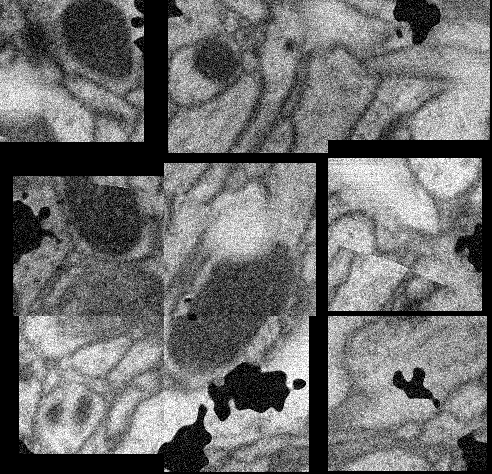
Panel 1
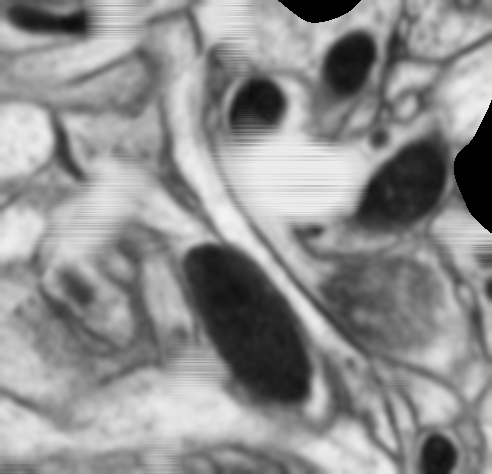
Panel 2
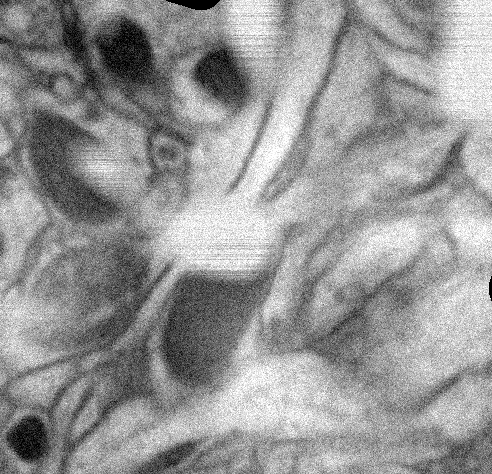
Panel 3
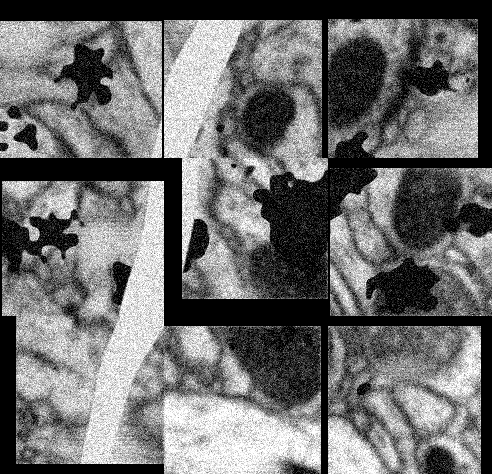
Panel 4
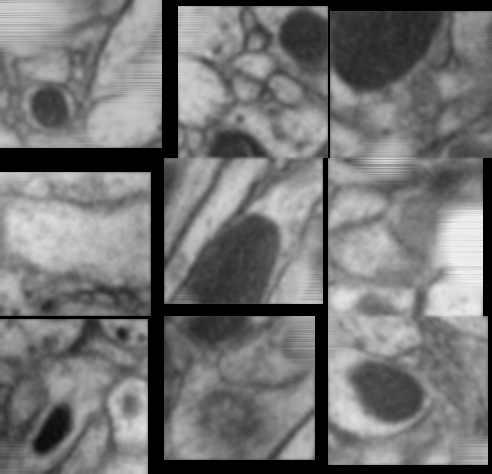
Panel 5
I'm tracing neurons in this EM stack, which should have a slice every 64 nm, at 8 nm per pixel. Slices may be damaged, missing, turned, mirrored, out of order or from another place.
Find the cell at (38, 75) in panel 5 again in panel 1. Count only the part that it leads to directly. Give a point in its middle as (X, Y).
(94, 360)

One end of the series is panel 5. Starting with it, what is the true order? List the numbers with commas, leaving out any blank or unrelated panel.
5, 2, 3, 4, 1

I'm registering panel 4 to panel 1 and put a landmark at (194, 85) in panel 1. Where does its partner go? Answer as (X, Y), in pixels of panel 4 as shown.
(292, 138)

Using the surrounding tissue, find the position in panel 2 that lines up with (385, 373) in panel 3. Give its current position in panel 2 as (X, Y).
(81, 395)

